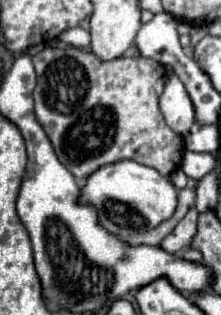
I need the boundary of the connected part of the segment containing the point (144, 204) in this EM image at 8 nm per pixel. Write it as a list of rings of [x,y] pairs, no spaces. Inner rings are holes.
[[[125,160],[93,172],[81,188],[81,202],[97,208],[101,224],[109,232],[117,236],[133,236],[139,234],[141,228],[155,228],[163,220],[169,220],[177,208],[177,194],[179,190],[171,184],[171,180],[161,176],[157,170]]]

